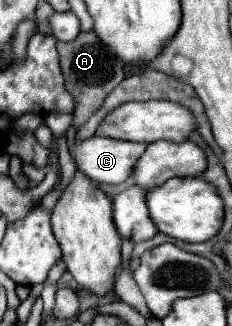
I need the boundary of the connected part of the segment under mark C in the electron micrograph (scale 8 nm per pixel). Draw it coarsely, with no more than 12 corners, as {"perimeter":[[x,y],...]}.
{"perimeter":[[92,136],[70,146],[96,184],[122,184],[146,144]]}

